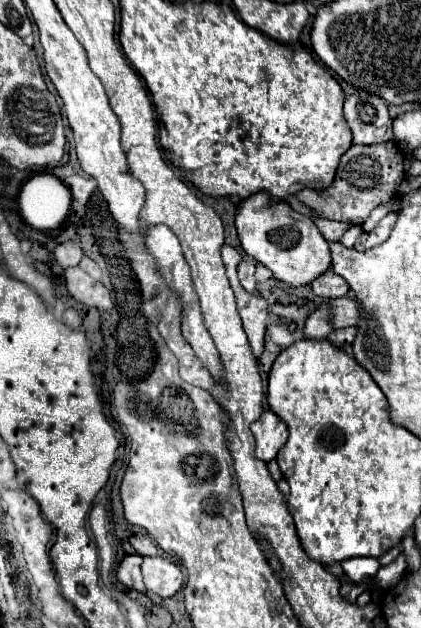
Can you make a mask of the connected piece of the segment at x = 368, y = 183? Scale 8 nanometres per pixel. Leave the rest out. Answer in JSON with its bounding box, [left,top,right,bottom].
[296,142,404,226]

